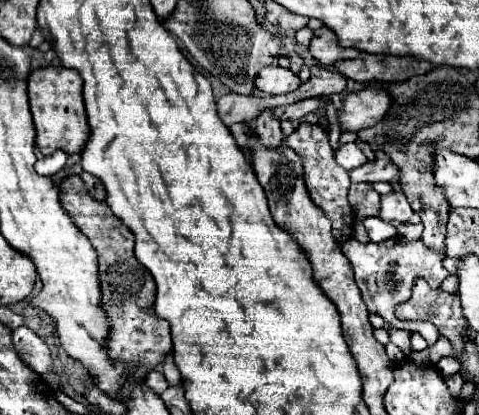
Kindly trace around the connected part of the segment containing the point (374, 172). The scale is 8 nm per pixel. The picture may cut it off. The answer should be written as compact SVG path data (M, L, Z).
M378 151L374 163L366 163L358 169L352 169L348 175L352 183L374 183L374 181L394 183L398 181L400 171L390 163L390 159L386 159L384 151Z

